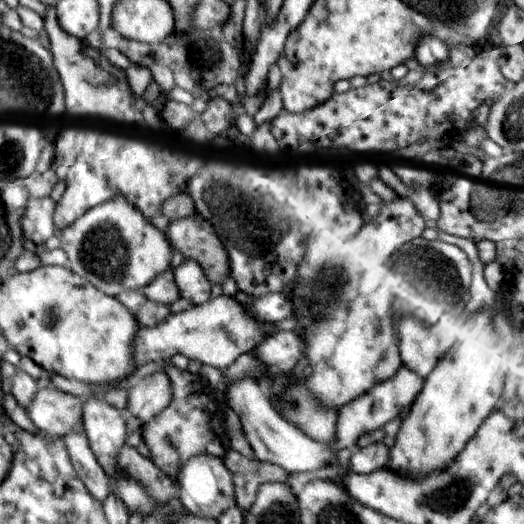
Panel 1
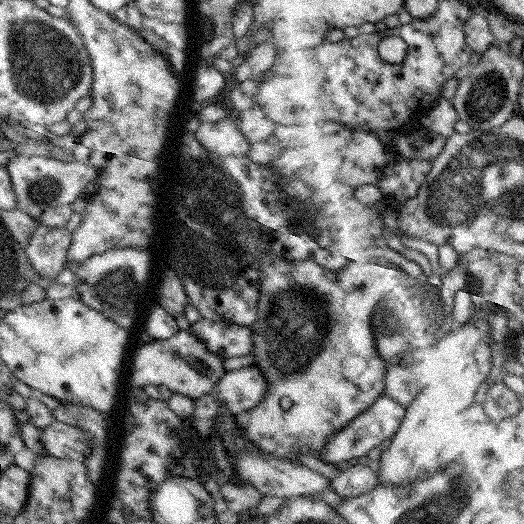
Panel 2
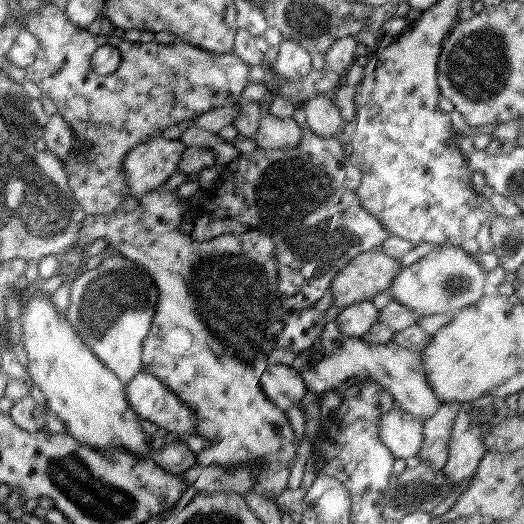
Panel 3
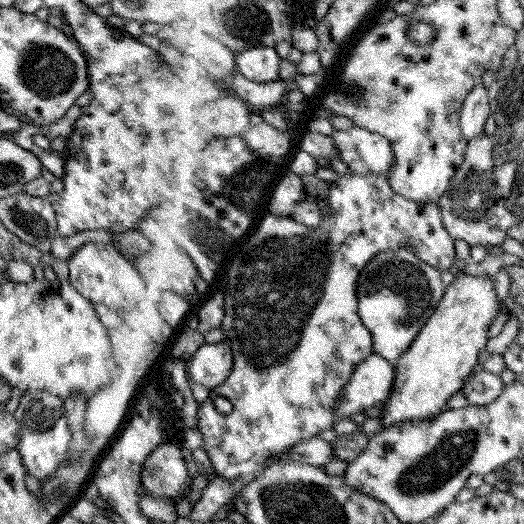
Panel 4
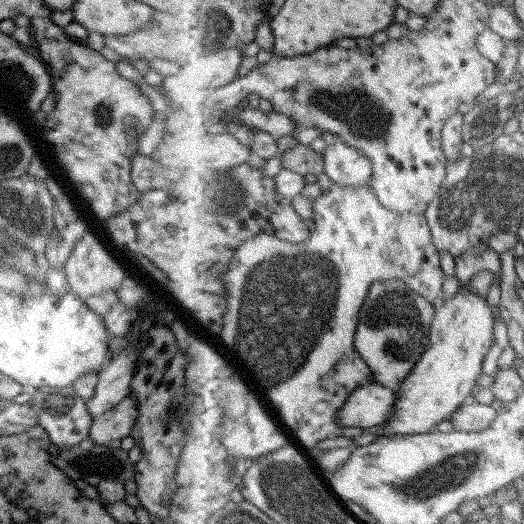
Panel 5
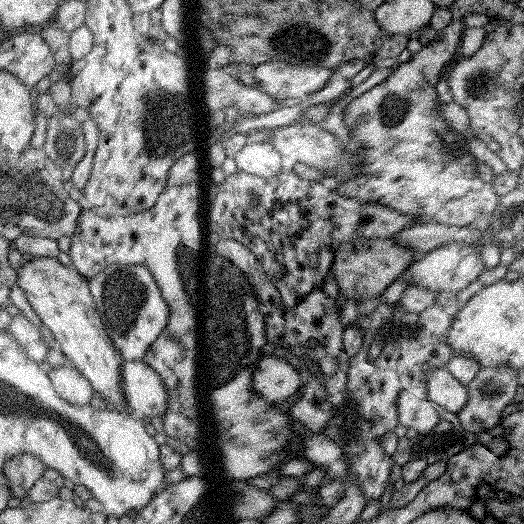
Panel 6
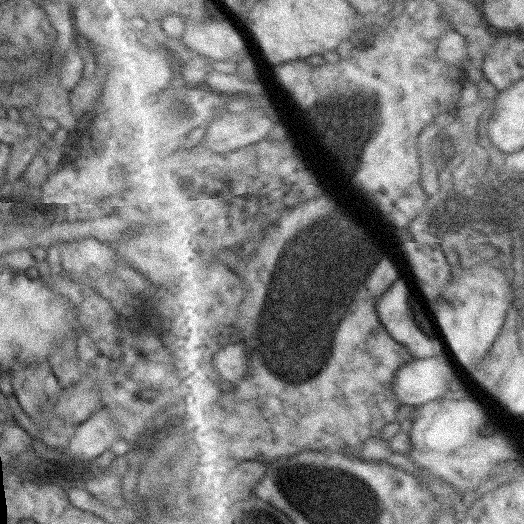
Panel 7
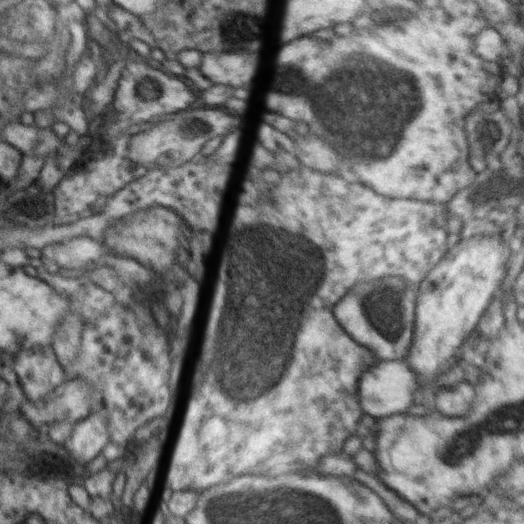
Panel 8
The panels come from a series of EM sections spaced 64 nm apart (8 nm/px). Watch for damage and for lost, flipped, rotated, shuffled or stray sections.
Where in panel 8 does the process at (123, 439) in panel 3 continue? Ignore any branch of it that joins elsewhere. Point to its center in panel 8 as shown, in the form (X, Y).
(457, 292)

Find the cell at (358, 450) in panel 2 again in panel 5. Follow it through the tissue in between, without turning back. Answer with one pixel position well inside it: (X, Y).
(370, 406)

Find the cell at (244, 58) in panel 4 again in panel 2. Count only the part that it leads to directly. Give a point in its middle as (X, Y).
(206, 82)

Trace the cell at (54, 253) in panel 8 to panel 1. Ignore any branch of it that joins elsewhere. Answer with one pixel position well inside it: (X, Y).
(113, 246)

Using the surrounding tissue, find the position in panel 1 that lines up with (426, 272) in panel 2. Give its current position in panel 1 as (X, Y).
(468, 260)

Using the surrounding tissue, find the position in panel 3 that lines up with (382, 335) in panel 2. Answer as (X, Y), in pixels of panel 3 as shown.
(147, 312)

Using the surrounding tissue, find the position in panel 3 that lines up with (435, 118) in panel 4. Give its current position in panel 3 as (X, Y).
(93, 137)

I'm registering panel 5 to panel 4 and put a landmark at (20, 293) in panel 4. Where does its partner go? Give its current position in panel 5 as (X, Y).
(18, 311)

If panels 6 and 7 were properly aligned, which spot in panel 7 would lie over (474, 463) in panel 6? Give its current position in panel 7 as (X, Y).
(40, 500)

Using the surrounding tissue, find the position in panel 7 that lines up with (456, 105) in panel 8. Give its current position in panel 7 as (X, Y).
(413, 119)

